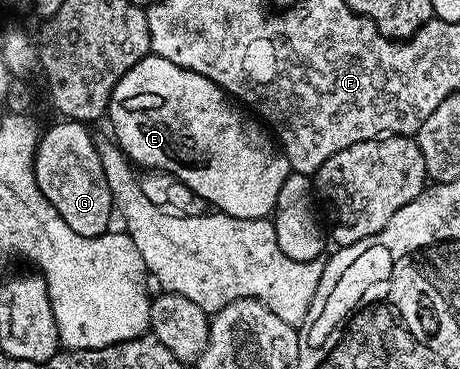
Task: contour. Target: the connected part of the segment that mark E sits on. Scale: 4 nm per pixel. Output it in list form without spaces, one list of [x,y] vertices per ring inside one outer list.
[[[150,52],[114,84],[106,118],[112,121],[116,145],[137,167],[173,174],[219,213],[235,218],[268,218],[275,211],[278,192],[282,192],[282,184],[286,184],[290,173],[288,157],[251,113],[241,109],[206,76],[178,68],[178,64],[170,64],[170,60]]]

